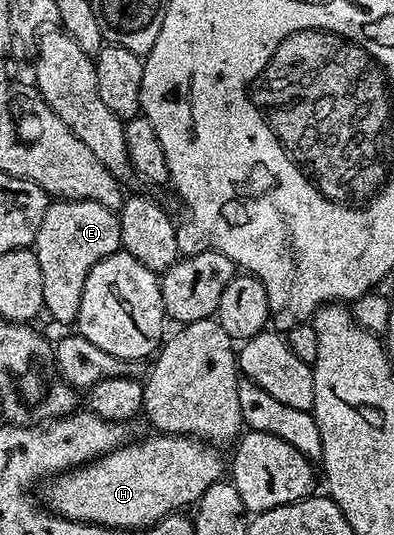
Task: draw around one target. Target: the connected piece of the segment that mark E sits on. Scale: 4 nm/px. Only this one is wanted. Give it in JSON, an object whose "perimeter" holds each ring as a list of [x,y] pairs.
{"perimeter":[[[60,198],[51,201],[44,212],[44,220],[40,220],[40,232],[36,232],[32,249],[36,260],[40,260],[45,313],[50,313],[58,322],[77,323],[80,298],[84,296],[84,280],[88,280],[88,272],[92,272],[100,260],[122,249],[118,214],[104,204],[96,204],[96,200]]]}

